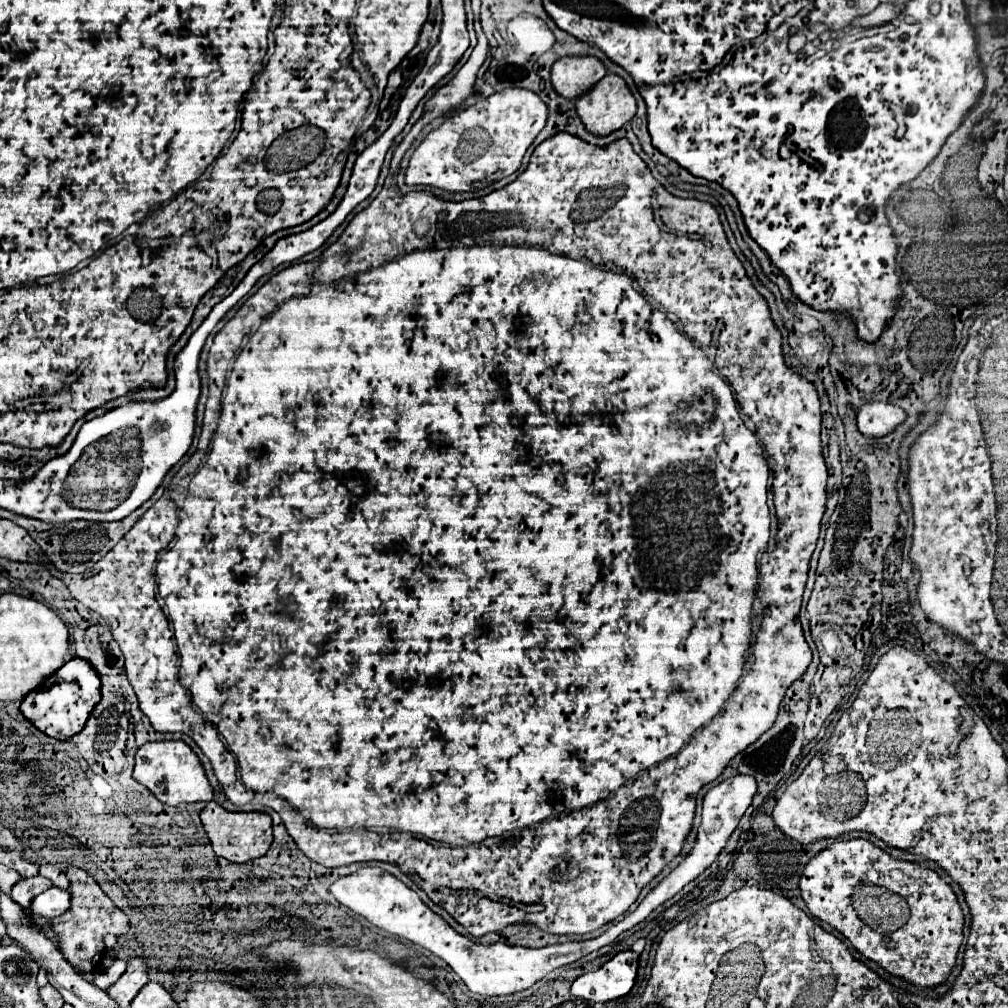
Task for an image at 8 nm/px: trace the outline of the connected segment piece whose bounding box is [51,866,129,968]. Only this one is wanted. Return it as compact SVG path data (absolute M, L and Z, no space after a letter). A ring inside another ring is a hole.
M69 866L65 874L71 880L71 908L65 914L51 920L53 932L57 934L59 950L63 952L67 962L73 964L75 968L97 968L105 954L103 936L125 934L129 930L129 920L85 870ZM67 928L73 928L73 930L67 930Z

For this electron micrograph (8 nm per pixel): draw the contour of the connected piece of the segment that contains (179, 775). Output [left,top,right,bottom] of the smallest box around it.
[133,740,213,806]

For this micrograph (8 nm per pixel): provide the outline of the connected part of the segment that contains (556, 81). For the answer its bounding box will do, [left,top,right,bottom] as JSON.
[551,56,603,100]

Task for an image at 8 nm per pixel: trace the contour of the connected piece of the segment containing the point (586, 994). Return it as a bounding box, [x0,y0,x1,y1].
[571,950,639,1002]

